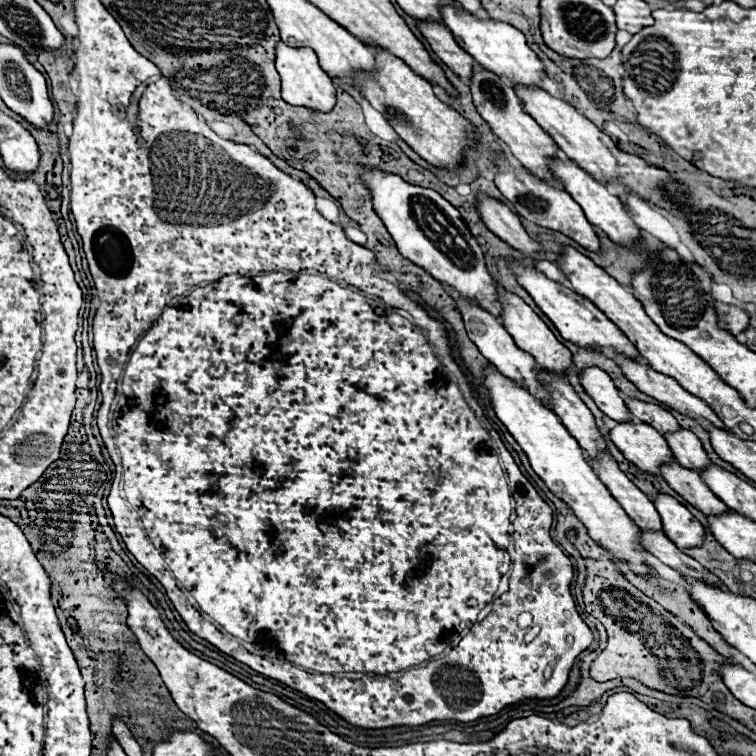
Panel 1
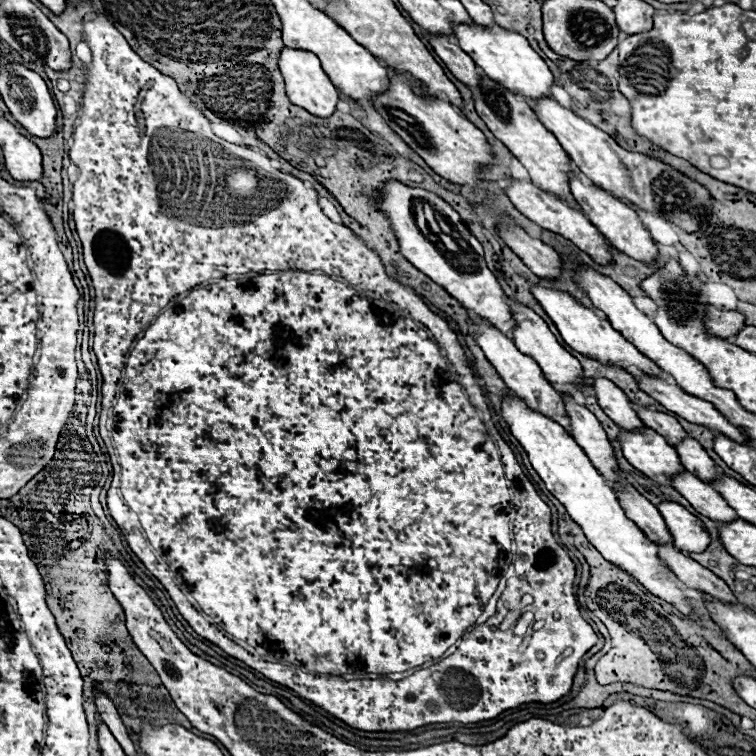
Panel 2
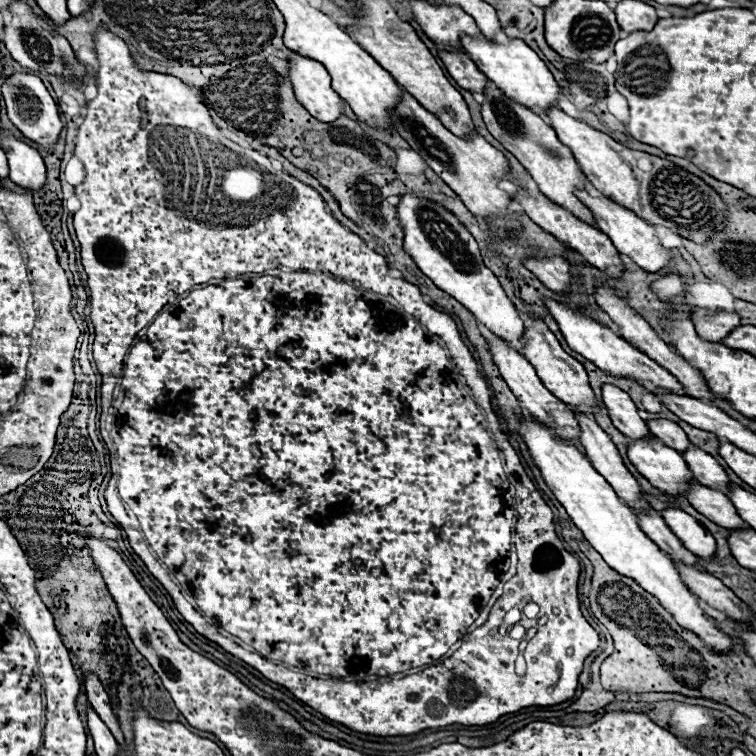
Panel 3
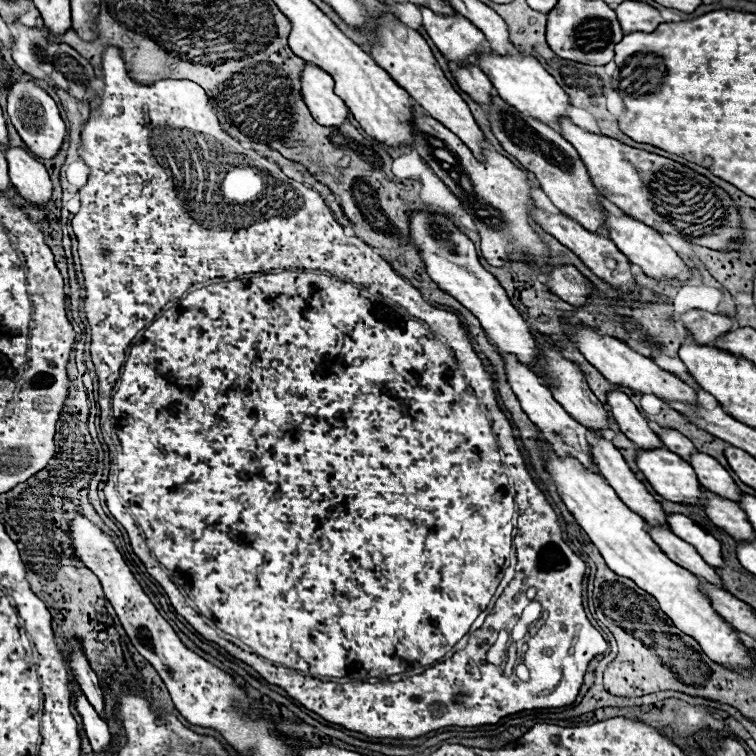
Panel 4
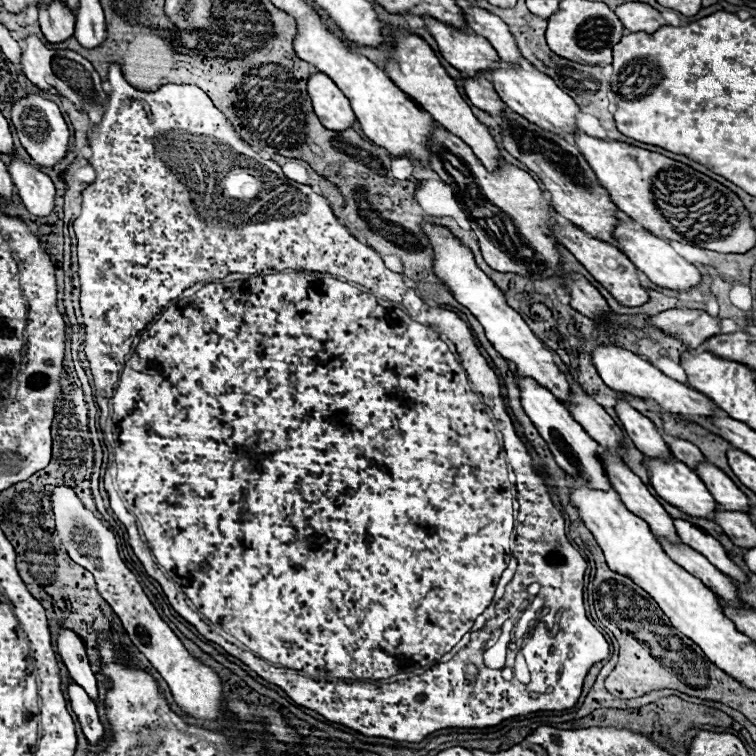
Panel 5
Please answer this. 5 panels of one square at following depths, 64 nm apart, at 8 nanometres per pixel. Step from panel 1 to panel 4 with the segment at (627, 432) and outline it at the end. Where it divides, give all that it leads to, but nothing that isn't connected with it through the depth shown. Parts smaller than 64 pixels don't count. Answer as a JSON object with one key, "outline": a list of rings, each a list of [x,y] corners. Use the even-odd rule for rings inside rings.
{"outline":[[[668,448],[636,450],[636,464],[662,498],[692,506],[700,504],[702,486],[694,468],[674,452],[668,452]]]}

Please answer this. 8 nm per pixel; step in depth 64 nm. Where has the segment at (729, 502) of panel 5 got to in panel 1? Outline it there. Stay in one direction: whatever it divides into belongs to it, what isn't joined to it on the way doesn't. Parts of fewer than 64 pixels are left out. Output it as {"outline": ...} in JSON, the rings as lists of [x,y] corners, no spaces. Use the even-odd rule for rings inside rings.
{"outline":[[[680,428],[676,432],[664,434],[664,438],[666,438],[668,446],[672,448],[672,454],[680,466],[694,468],[696,472],[702,472],[710,464],[706,452],[702,448],[702,442],[690,430]]]}

